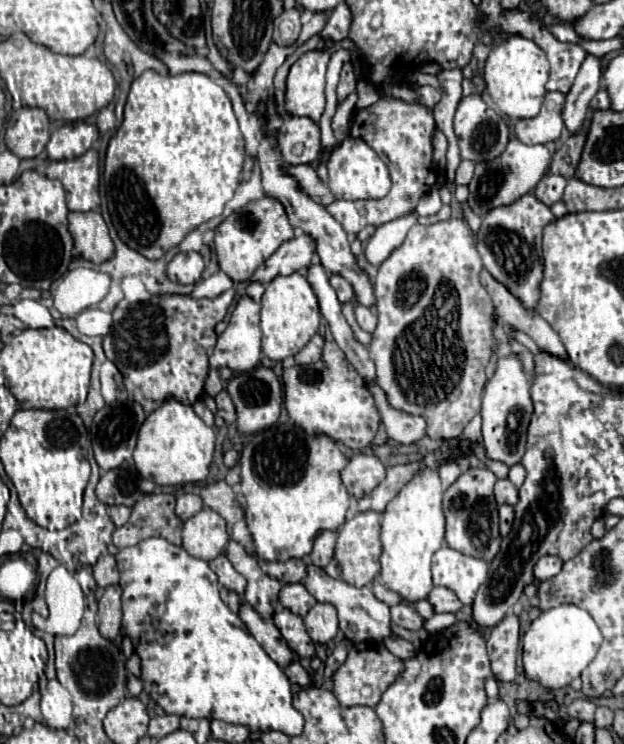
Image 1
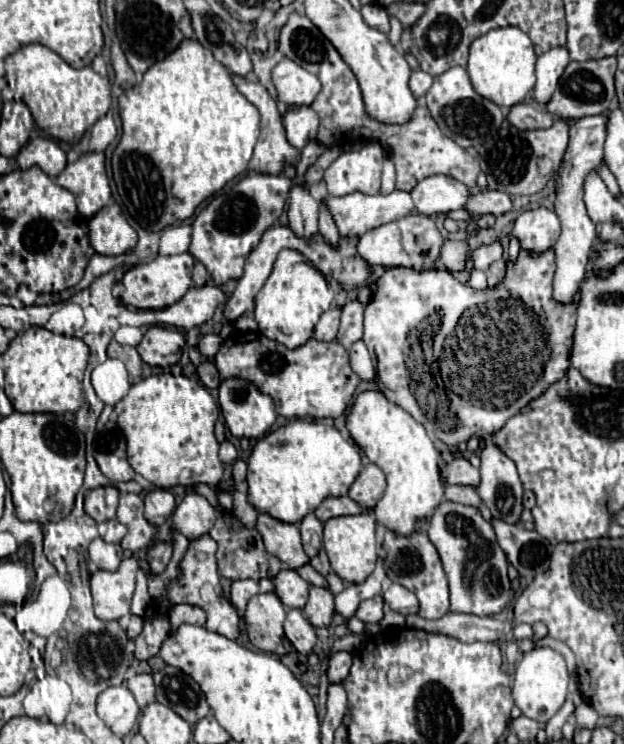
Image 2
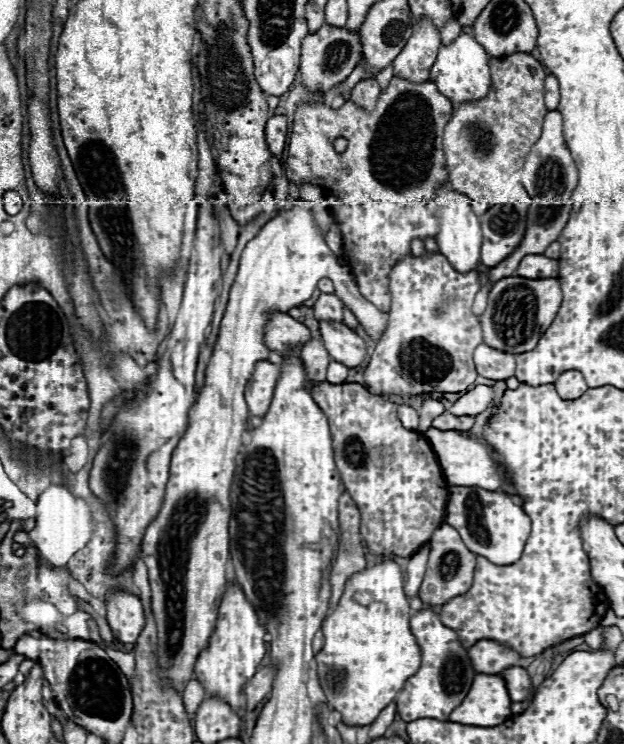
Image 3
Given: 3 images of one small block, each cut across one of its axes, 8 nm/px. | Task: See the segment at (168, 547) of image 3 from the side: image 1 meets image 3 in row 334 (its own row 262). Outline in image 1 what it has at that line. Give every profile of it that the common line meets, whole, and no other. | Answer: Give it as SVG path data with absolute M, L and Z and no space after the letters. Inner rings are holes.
M264 196L260 200L248 202L244 208L224 218L224 222L216 228L214 246L216 246L218 266L234 282L246 282L252 278L256 268L264 260L268 260L284 240L290 238L294 238L294 228L288 222L284 206L276 198ZM402 216L378 226L376 234L366 242L366 248L364 248L368 262L376 266L382 264L382 260L386 260L386 256L390 256L390 252L398 248L398 244L402 244L402 240L406 238L406 232L414 224L416 224L416 216Z

